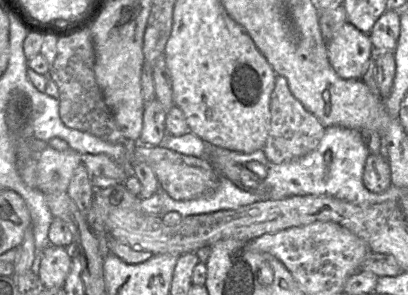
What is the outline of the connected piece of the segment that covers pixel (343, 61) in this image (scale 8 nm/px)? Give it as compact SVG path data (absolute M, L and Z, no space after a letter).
M347 21L327 41L327 55L338 76L362 80L373 61L373 45L369 34Z

